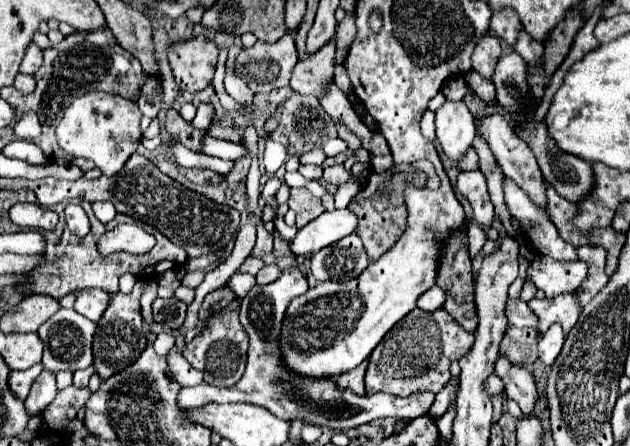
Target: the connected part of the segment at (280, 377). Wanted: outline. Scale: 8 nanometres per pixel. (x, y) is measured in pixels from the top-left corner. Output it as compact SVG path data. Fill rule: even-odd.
M287 267L283 269L281 277L269 285L255 285L247 297L241 301L241 325L245 327L249 335L249 359L247 369L241 381L233 387L213 387L207 383L201 383L193 389L183 389L177 395L179 407L203 407L207 403L255 403L265 409L269 409L275 417L283 421L293 421L297 417L309 417L299 419L303 423L311 425L323 425L329 429L349 429L359 427L365 423L371 423L375 419L383 417L397 417L397 419L415 419L425 415L433 401L435 393L431 391L417 391L409 397L393 397L387 393L375 393L371 397L357 397L351 391L339 391L331 379L305 379L299 375L289 373L281 365L281 351L279 351L279 333L281 333L281 321L287 309L287 303L301 293L309 289L307 279L299 267Z

